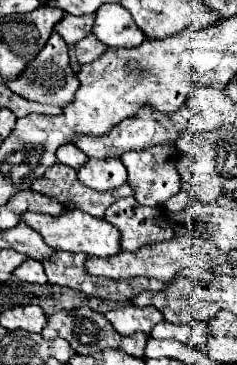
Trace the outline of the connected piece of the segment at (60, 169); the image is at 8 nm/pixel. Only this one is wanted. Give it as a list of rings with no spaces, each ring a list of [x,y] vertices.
[[[60,162],[48,168],[44,178],[38,178],[32,184],[32,190],[44,196],[52,196],[66,210],[82,210],[94,218],[104,218],[104,210],[118,198],[132,196],[132,188],[128,184],[108,192],[90,190],[84,184],[80,184],[80,180],[76,178],[76,170]]]

